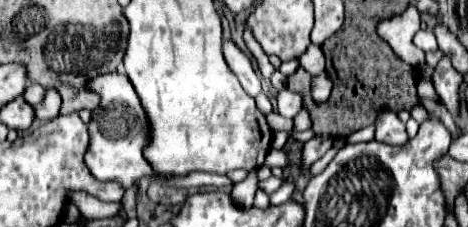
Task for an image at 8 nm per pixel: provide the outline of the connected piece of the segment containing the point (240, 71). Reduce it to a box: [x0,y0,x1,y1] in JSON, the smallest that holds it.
[223,39,261,97]

